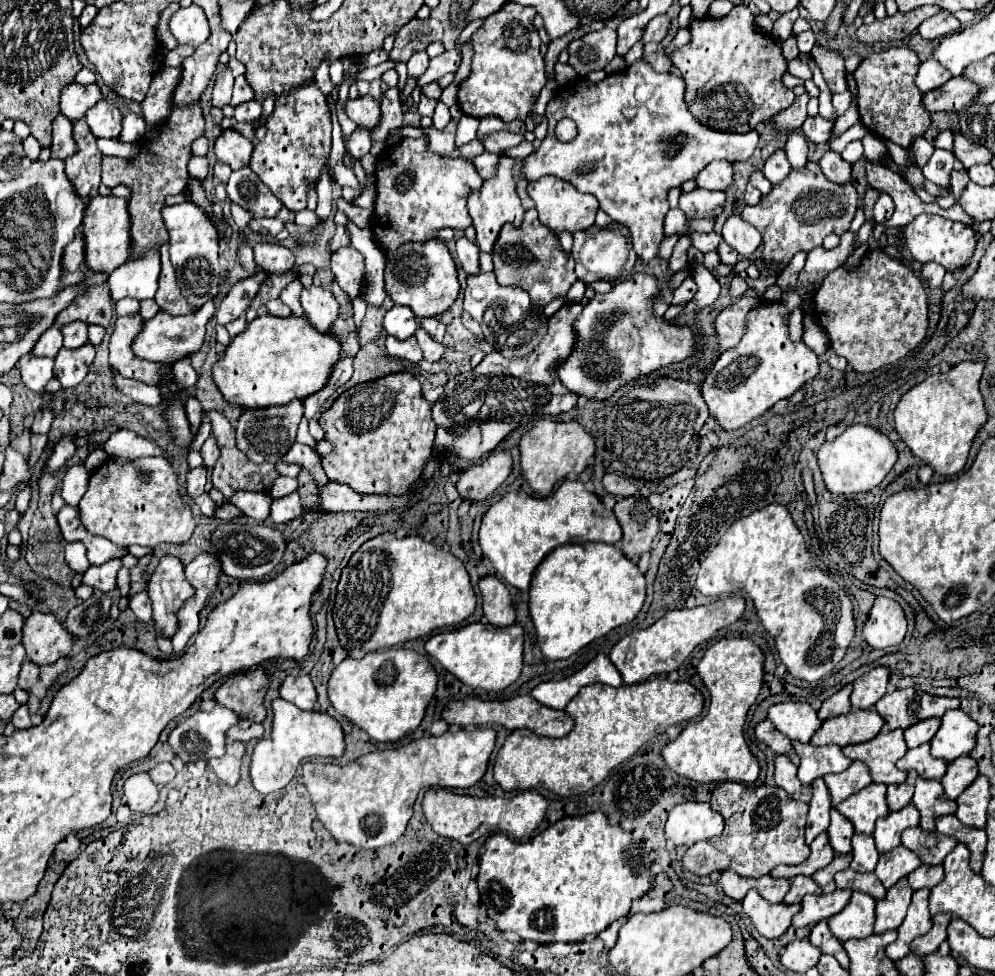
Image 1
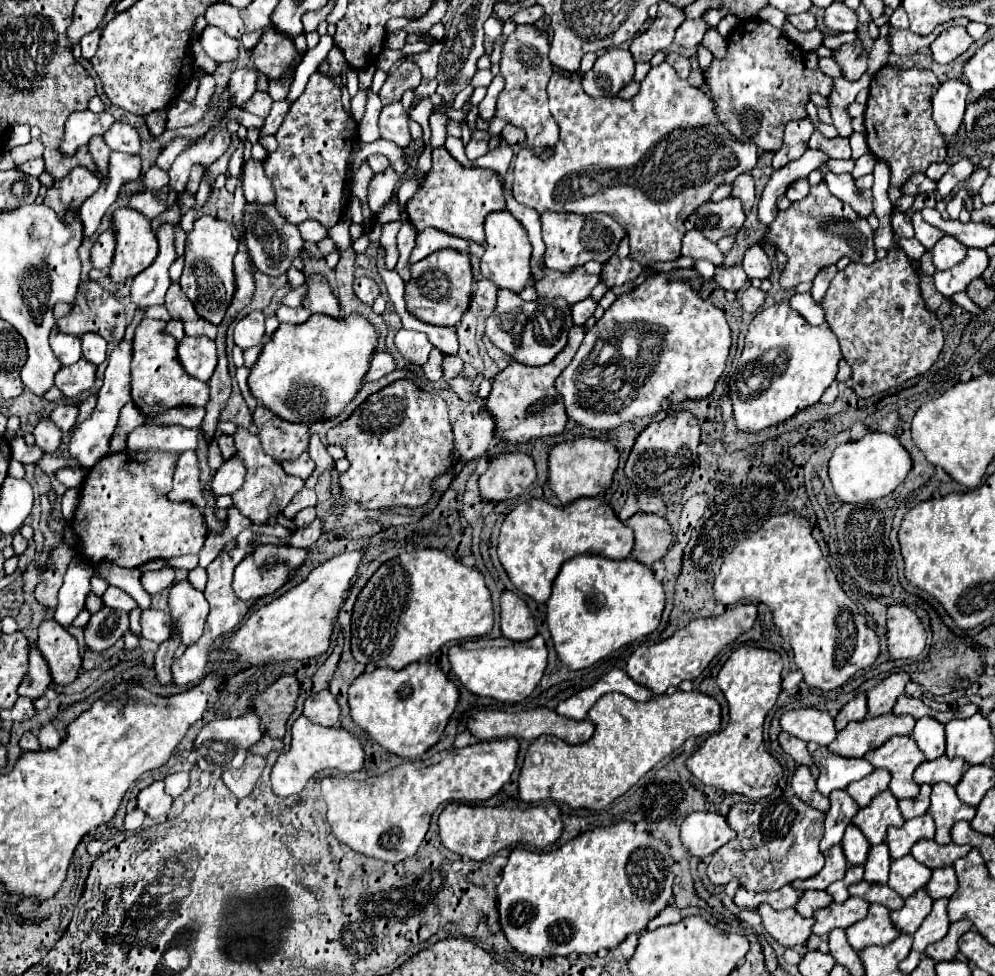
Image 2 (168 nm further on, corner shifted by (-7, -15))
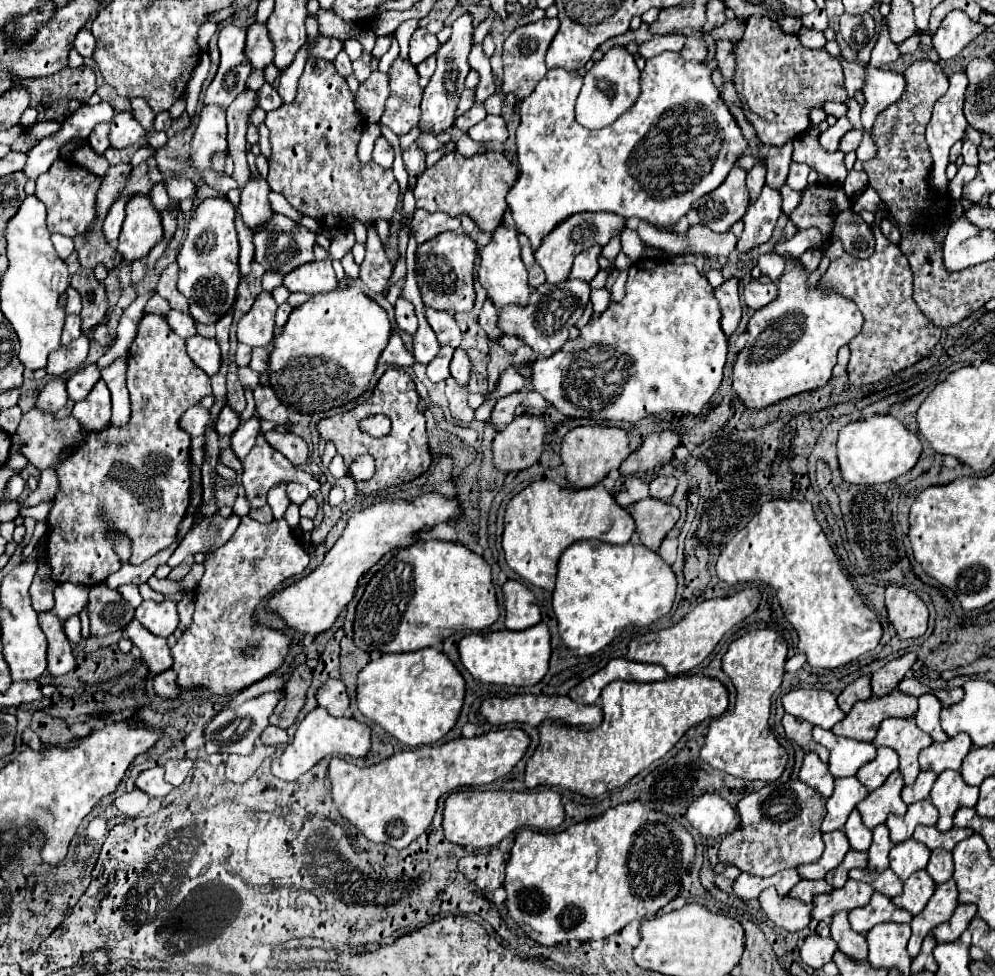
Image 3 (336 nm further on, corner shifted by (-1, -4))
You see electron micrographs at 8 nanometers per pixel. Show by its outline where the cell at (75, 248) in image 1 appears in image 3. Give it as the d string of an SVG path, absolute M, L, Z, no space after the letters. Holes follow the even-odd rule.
M119 197L111 205L111 209L103 221L103 235L105 235L107 243L117 241L117 237L119 237L119 231L121 231L123 219L125 219L125 203L127 203L127 197Z

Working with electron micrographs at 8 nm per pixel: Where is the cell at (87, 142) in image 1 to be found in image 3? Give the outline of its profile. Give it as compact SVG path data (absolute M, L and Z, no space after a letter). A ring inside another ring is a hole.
M101 123L101 125L97 125L91 131L91 135L89 135L87 141L89 141L89 145L91 145L93 151L101 153L101 151L109 149L109 137L107 137L107 133L109 133L109 123Z

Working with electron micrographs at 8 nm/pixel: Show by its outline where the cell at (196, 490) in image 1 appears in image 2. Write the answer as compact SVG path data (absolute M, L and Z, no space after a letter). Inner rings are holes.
M233 456L231 460L225 460L223 466L217 470L211 482L211 490L215 496L233 494L243 486L243 478L245 478L243 462L239 460L239 456Z

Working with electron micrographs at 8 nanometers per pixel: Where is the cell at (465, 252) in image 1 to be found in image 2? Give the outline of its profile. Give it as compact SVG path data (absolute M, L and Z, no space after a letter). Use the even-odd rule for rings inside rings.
M485 278L479 280L477 286L475 286L475 302L479 302L483 318L491 316L491 312L495 310L495 304L497 304L497 288L495 288L495 284L485 280Z

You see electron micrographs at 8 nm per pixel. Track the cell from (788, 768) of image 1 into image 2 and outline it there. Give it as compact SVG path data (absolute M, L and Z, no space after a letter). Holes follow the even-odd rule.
M799 766L791 777L791 788L795 790L795 794L797 794L799 798L803 798L803 801L809 804L811 804L813 794L818 792L816 789L816 780L812 775L810 777L810 774L810 770L807 766Z

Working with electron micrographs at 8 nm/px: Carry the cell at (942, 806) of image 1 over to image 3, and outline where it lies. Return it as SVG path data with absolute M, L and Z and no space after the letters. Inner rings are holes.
M959 771L939 773L929 795L929 801L933 801L933 805L937 805L939 811L939 821L935 827L939 831L949 831L953 827L953 813L959 807L975 807L977 797L979 789L967 785L961 779Z

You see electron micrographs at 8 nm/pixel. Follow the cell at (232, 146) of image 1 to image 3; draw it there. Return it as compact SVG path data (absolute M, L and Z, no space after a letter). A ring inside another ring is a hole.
M261 175L247 181L245 189L241 191L241 203L237 209L241 211L243 221L251 229L255 229L255 225L261 225L261 221L267 221L269 213L273 213L269 207L269 199L267 199L269 193L271 189L267 185L267 179Z

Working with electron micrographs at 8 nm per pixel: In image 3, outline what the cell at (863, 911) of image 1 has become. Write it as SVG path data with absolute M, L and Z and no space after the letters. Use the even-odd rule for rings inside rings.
M873 893L871 901L865 907L849 911L849 923L857 933L867 933L871 927L883 921L895 921L895 923L909 923L913 917L909 911L899 909L891 903L889 897L883 893Z

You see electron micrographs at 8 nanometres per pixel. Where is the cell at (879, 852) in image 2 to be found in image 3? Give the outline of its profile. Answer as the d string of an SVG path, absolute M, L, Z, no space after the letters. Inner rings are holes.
M879 825L873 829L873 843L869 847L869 871L885 871L889 867L889 851L891 851L893 843L889 841L889 831L885 825Z

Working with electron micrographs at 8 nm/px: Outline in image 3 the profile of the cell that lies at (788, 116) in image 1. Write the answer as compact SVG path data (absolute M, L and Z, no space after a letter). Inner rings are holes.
M787 141L781 147L767 147L765 155L765 169L767 169L767 183L775 189L781 189L781 185L787 179L789 165L791 165L791 153L793 153L793 141Z

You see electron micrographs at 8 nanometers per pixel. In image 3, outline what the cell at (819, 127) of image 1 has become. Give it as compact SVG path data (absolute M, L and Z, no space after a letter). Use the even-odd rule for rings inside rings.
M851 129L849 133L843 135L843 139L841 139L841 143L839 143L839 151L843 151L843 153L855 151L855 149L859 147L859 141L861 141L861 131Z

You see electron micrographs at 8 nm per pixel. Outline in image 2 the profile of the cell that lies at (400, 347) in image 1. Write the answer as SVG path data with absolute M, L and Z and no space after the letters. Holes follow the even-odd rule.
M433 348L433 350L431 350L431 356L429 356L429 360L427 360L427 364L421 368L423 374L427 376L427 380L437 382L437 380L443 376L441 364L443 364L443 354L441 354L437 348Z

